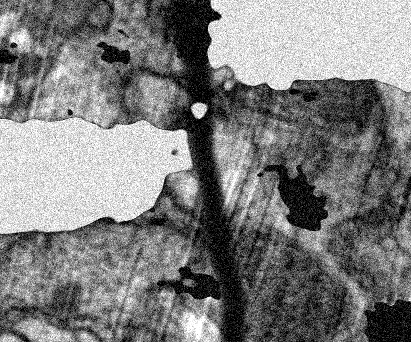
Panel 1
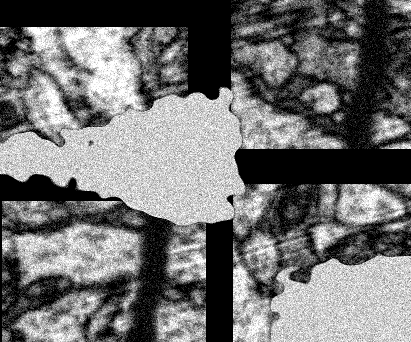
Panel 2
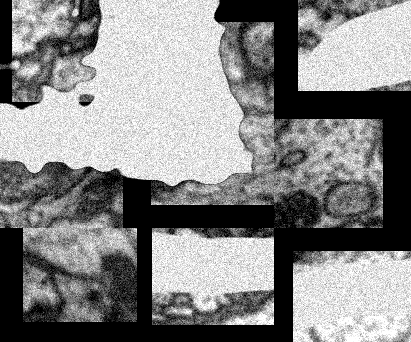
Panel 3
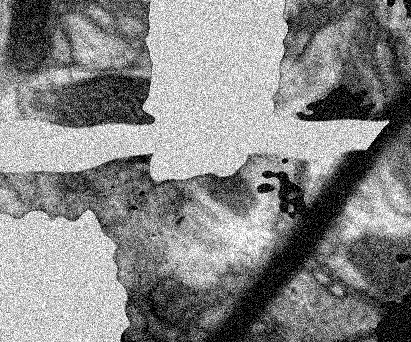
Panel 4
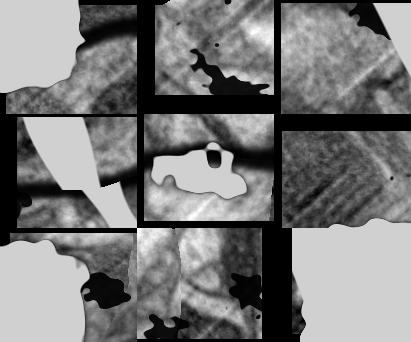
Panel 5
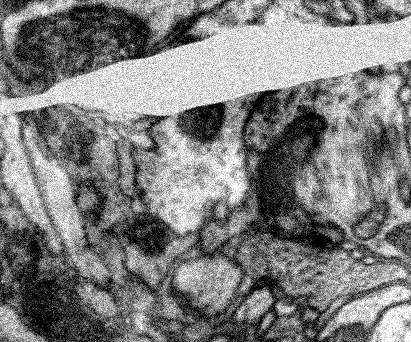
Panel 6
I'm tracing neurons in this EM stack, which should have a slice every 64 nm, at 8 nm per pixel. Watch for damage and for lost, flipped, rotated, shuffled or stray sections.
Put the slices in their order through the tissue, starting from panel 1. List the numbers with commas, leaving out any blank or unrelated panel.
1, 5, 6, 4, 2, 3

